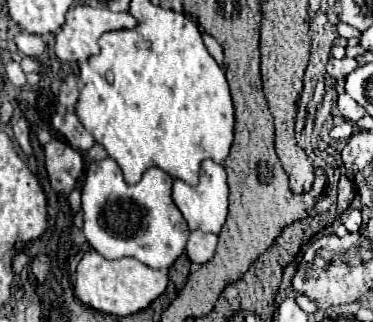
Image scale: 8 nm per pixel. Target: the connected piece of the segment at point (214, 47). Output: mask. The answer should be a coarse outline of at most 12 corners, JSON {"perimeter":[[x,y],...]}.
{"perimeter":[[204,34],[204,44],[222,66],[222,48],[212,36]]}

